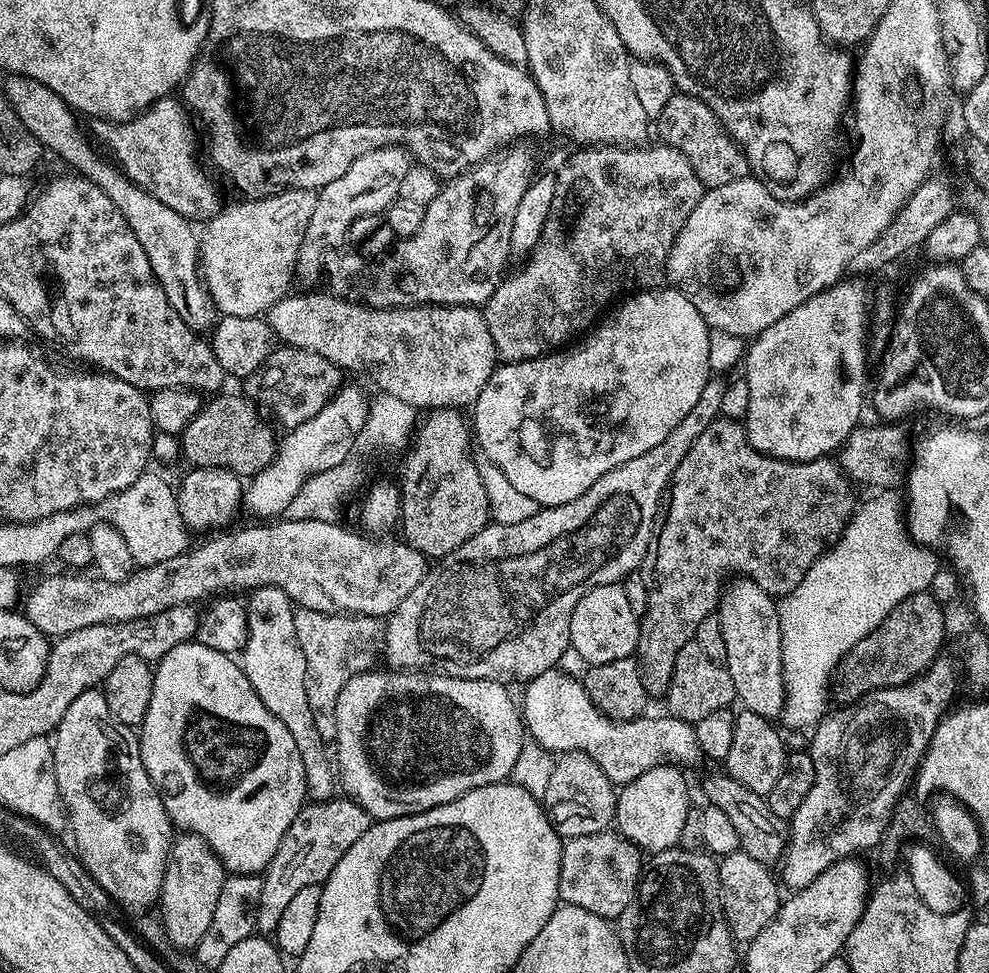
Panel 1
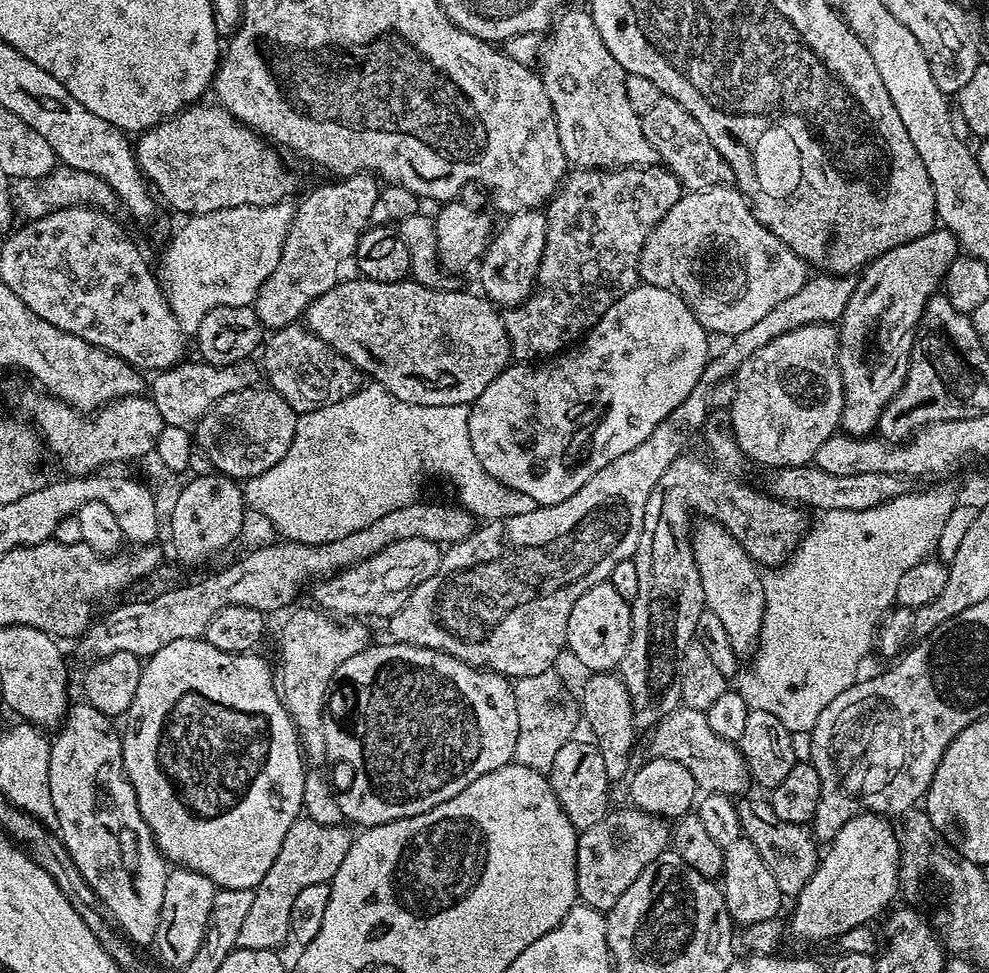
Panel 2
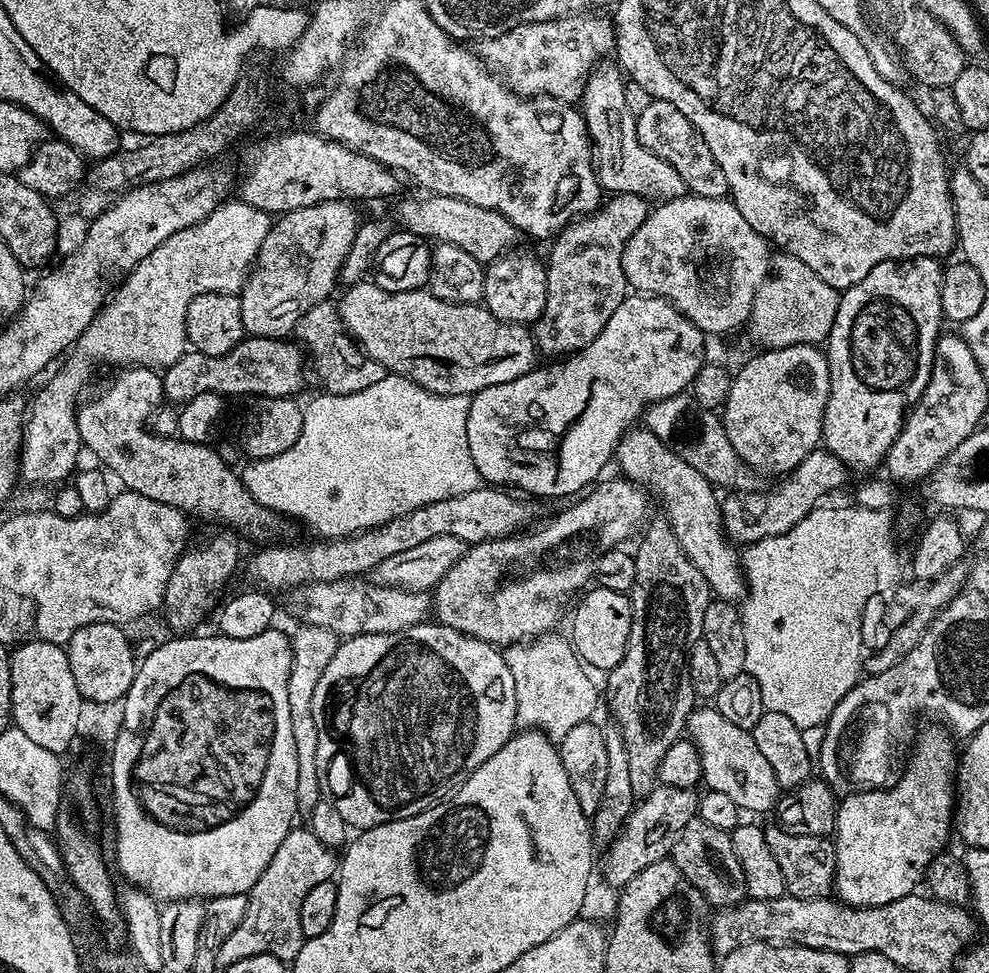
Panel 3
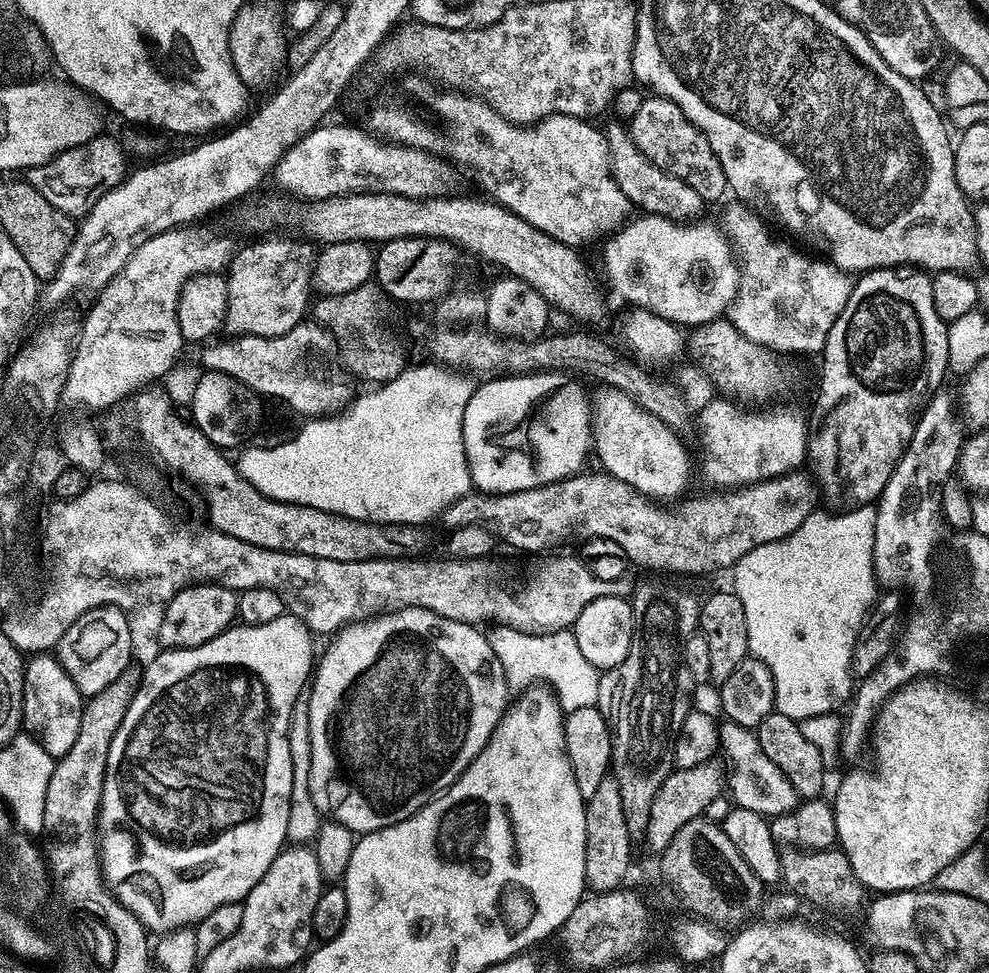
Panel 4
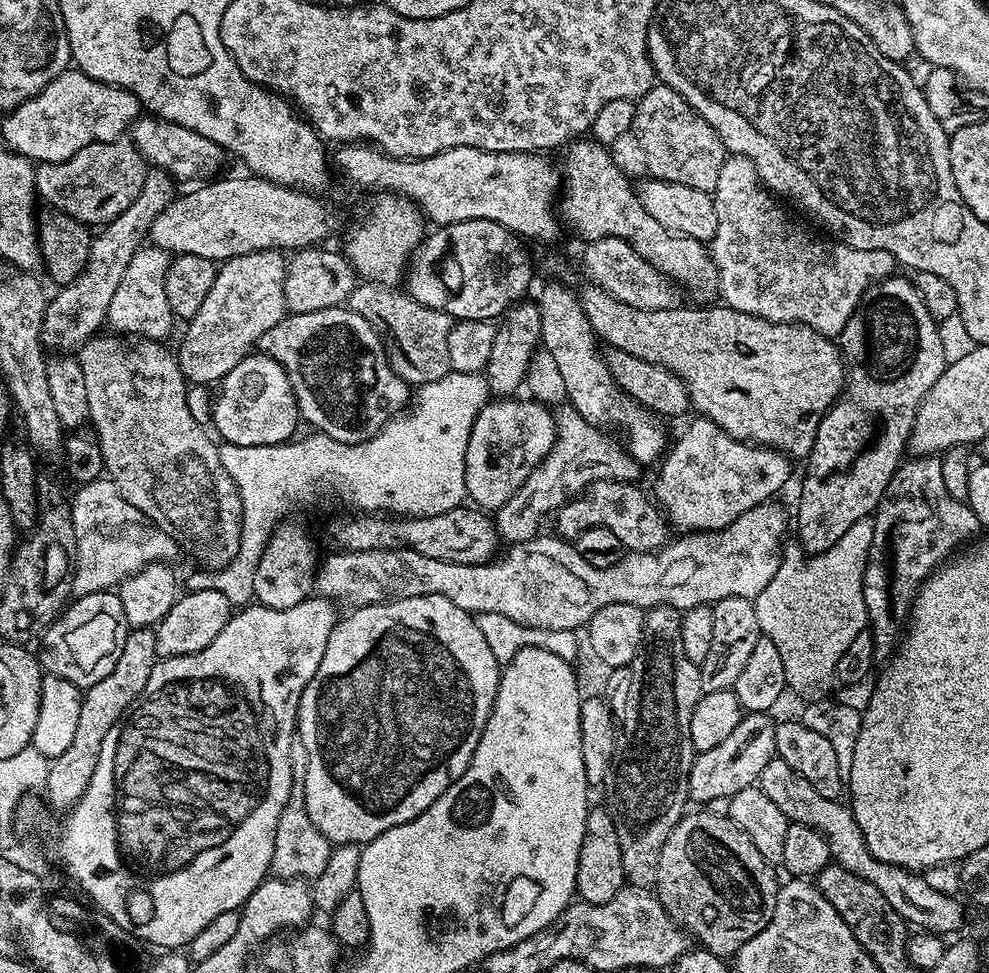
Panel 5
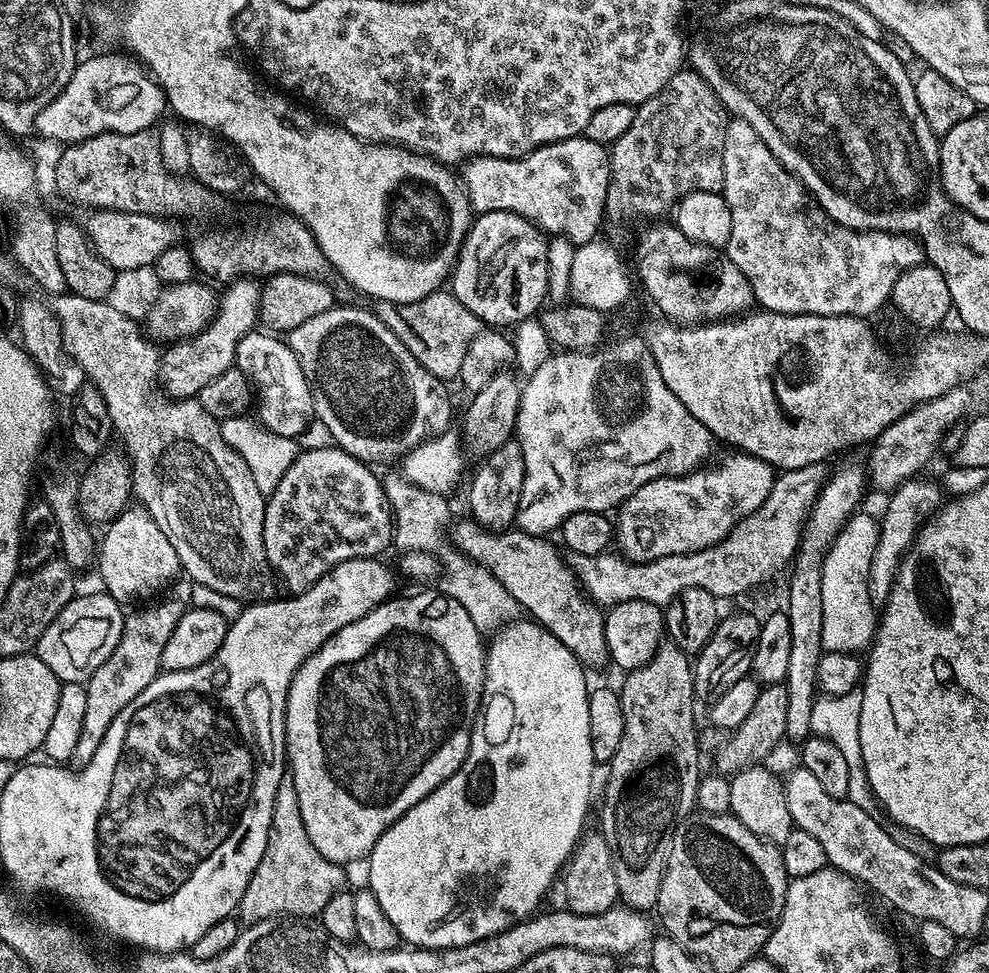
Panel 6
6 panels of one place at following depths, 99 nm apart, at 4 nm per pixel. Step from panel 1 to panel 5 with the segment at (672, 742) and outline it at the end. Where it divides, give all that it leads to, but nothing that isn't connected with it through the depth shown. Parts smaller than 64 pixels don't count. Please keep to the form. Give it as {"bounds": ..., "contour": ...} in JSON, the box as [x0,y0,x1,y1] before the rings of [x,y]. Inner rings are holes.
{"bounds":[758,758,964,934],"contour":[[[773,758],[766,770],[762,770],[758,786],[762,794],[766,794],[766,798],[770,798],[770,802],[782,810],[782,814],[786,814],[788,821],[816,828],[818,834],[826,838],[833,861],[850,870],[850,874],[858,874],[858,878],[866,878],[866,882],[878,886],[878,890],[882,890],[882,898],[886,898],[886,902],[890,902],[890,906],[894,906],[894,910],[898,910],[900,917],[909,925],[937,934],[956,932],[963,926],[964,908],[956,896],[947,896],[934,890],[919,871],[887,864],[870,854],[862,838],[862,830],[858,830],[858,822],[854,822],[854,814],[847,803],[822,798],[822,794],[818,794],[818,790],[814,790],[814,786],[810,786],[802,774],[786,766],[786,762],[779,758]]]}

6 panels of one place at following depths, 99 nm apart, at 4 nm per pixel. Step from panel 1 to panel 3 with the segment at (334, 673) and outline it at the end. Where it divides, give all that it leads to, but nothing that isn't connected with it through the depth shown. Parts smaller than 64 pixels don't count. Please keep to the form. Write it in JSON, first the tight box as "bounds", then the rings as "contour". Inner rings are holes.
{"bounds":[288,624,338,814],"contour":[[[305,624],[297,627],[296,633],[291,633],[292,669],[288,679],[288,693],[290,694],[290,726],[294,734],[294,754],[298,758],[298,794],[296,807],[301,813],[310,814],[314,806],[322,799],[320,792],[320,747],[318,746],[318,726],[314,722],[312,703],[314,702],[314,686],[318,686],[318,678],[330,666],[330,658],[334,658],[338,647],[338,638],[330,630],[322,626]]]}

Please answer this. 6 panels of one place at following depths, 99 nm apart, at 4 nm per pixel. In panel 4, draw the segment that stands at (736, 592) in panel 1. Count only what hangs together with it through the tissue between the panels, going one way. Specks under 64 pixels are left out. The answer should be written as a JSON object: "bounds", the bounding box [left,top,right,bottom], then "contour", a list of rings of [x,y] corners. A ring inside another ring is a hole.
{"bounds":[590,386,688,498],"contour":[[[600,386],[596,397],[590,400],[590,423],[592,425],[592,443],[594,456],[600,459],[599,467],[609,476],[618,478],[644,496],[664,498],[660,496],[676,496],[688,482],[688,452],[679,440],[677,429],[666,426],[662,418],[658,418],[646,410],[635,398],[628,396],[618,388]]]}

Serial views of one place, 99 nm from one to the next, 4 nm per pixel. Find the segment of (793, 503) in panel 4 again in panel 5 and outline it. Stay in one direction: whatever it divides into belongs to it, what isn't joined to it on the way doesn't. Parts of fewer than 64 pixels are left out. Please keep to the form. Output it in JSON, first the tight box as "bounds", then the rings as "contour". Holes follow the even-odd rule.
{"bounds":[555,480,670,552],"contour":[[[599,480],[588,485],[580,495],[567,500],[556,513],[555,535],[575,538],[588,528],[612,531],[628,552],[657,552],[669,543],[670,525],[655,499],[640,489],[641,485],[627,480]]]}

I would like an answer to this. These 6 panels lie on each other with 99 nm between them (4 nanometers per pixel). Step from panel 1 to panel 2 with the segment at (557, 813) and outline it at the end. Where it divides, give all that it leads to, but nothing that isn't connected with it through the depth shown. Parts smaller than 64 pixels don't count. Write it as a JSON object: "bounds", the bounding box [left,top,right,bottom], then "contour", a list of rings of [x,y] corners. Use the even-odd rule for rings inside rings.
{"bounds":[546,738,610,830],"contour":[[[571,738],[565,742],[555,755],[553,766],[546,775],[566,818],[570,818],[570,822],[577,830],[602,822],[602,818],[610,810],[608,804],[610,781],[606,774],[606,766],[602,763],[602,754],[591,739]]]}

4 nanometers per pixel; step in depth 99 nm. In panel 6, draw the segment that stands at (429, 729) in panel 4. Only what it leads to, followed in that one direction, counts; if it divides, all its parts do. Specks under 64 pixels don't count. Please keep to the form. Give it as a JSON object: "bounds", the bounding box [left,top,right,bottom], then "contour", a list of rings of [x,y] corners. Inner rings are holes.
{"bounds":[284,591,486,866],"contour":[[[447,591],[416,592],[413,596],[389,598],[384,603],[371,608],[365,616],[350,622],[350,626],[342,626],[327,642],[314,653],[296,672],[288,691],[288,701],[284,711],[284,743],[286,760],[294,778],[294,786],[298,790],[298,806],[302,806],[302,822],[306,826],[306,834],[310,834],[310,842],[314,842],[318,854],[330,862],[341,866],[349,866],[355,860],[363,861],[372,855],[372,848],[382,838],[382,834],[410,806],[418,806],[422,798],[426,798],[446,778],[450,778],[462,766],[472,741],[472,733],[478,724],[482,712],[484,698],[484,682],[486,679],[486,640],[470,620],[464,607],[448,596]]]}

